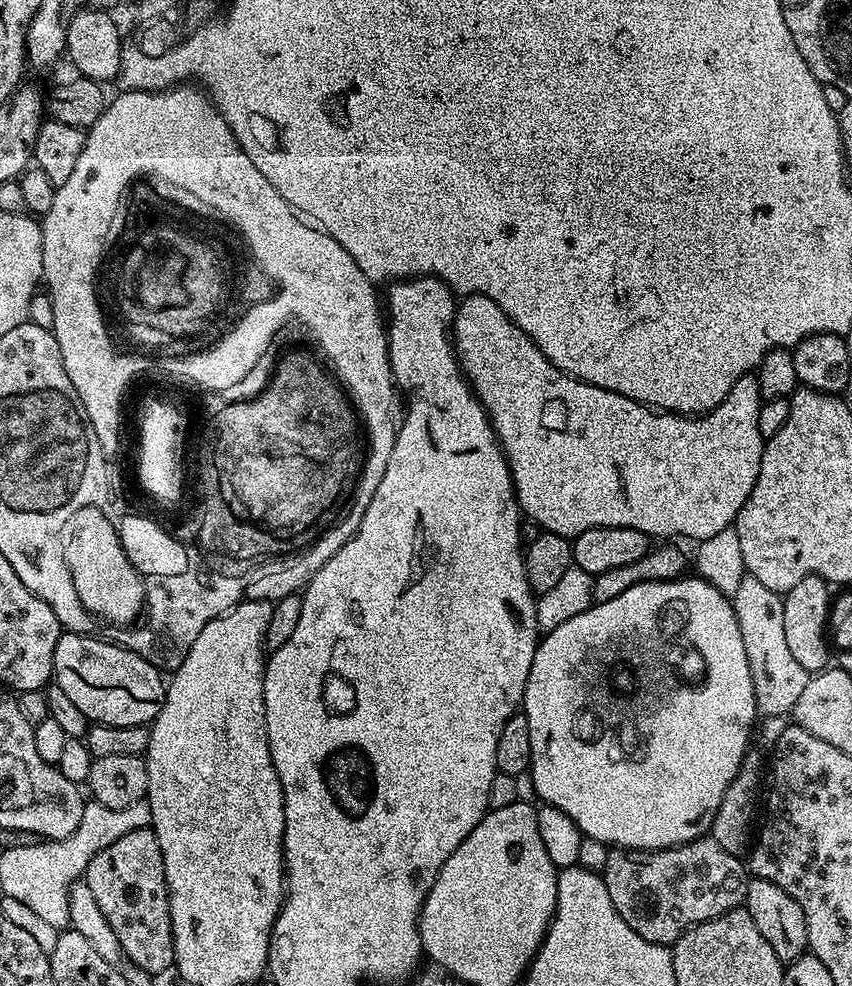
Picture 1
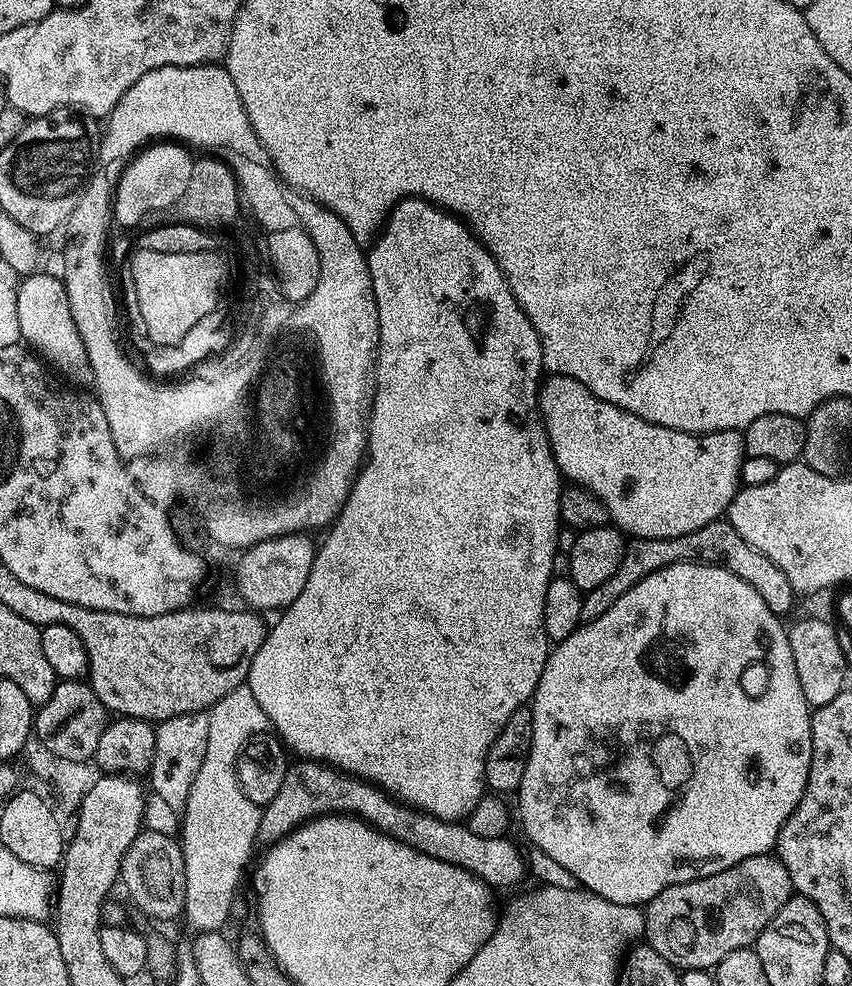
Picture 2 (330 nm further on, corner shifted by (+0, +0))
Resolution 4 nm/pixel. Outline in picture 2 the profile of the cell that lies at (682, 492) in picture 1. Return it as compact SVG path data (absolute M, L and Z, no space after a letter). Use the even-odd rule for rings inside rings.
M549 375L539 385L538 403L561 477L573 485L589 488L606 506L609 521L629 537L674 538L690 534L721 519L741 487L740 467L746 461L746 453L739 431L697 434L653 424L598 398L573 376Z

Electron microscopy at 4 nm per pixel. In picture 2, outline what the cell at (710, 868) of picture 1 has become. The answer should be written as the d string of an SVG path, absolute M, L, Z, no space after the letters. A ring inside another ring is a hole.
M769 854L766 856L746 858L742 862L730 866L726 870L722 870L718 874L710 874L709 876L698 878L697 880L670 886L666 890L662 890L653 900L648 901L642 908L644 914L643 939L659 956L666 958L666 962L670 962L673 968L677 970L712 970L715 969L718 962L722 962L722 958L726 958L726 954L730 954L739 948L753 947L756 939L762 934L762 930L774 918L774 914L778 914L778 910L782 910L784 903L786 903L793 894L794 889L790 882L790 874L786 874L786 866L782 866L782 862L776 859L775 855Z

